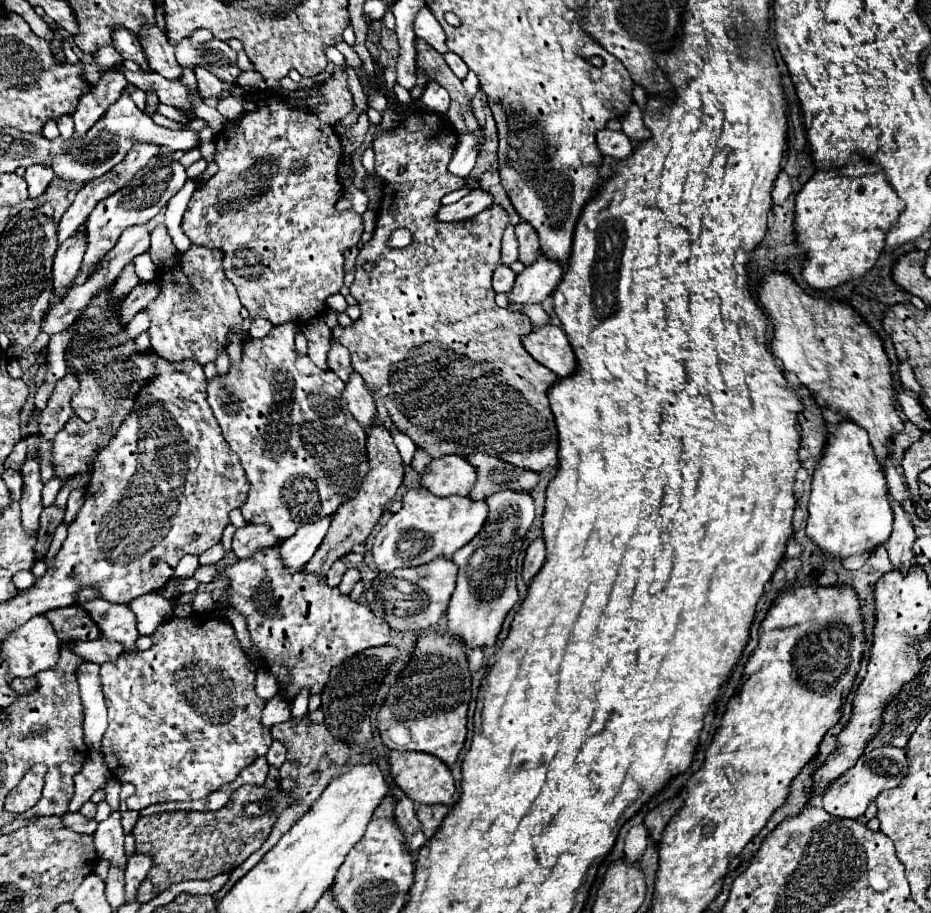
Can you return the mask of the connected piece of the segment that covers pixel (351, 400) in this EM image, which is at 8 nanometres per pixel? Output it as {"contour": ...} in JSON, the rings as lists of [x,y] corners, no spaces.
{"contour":[[[359,373],[351,375],[351,381],[347,381],[347,389],[343,391],[343,397],[347,397],[351,415],[359,421],[359,425],[365,431],[369,431],[377,421],[377,407],[375,407],[371,391],[365,387]]]}

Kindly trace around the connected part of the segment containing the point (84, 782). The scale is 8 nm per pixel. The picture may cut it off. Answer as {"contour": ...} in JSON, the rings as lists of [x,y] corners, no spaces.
{"contour":[[[91,751],[83,769],[75,775],[75,793],[69,811],[79,811],[81,805],[91,799],[95,789],[107,783],[107,779],[111,779],[111,773],[107,773],[107,767],[103,765],[103,755],[99,751]]]}

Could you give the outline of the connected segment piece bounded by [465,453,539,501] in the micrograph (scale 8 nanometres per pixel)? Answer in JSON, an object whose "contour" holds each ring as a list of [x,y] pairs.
{"contour":[[[485,453],[467,455],[465,461],[473,465],[477,473],[477,483],[471,489],[469,497],[473,501],[483,501],[489,495],[505,489],[533,489],[539,481],[539,475],[527,469],[519,469],[503,459],[489,457]]]}

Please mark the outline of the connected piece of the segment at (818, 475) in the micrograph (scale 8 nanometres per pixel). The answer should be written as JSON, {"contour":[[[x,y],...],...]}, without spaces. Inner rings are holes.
{"contour":[[[841,419],[833,425],[823,457],[813,473],[805,531],[821,551],[845,559],[883,545],[891,535],[891,525],[893,511],[887,499],[885,473],[873,453],[869,435],[853,421]]]}

